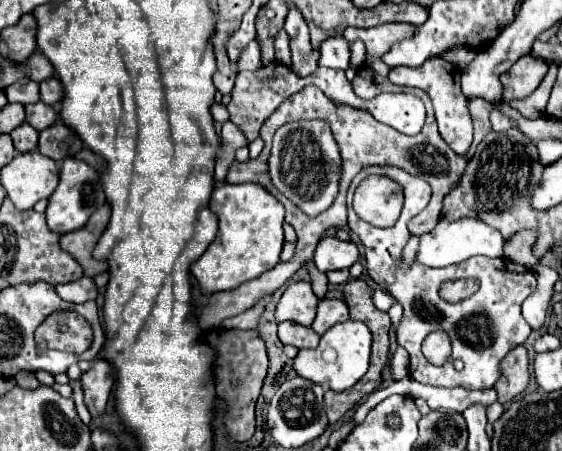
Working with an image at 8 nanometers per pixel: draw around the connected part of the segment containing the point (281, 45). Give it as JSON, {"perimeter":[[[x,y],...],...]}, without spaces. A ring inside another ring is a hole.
{"perimeter":[[[283,29],[275,35],[275,59],[277,59],[279,63],[285,63],[285,65],[289,65],[289,63],[291,63],[289,37],[287,37],[287,33],[285,33]]]}

